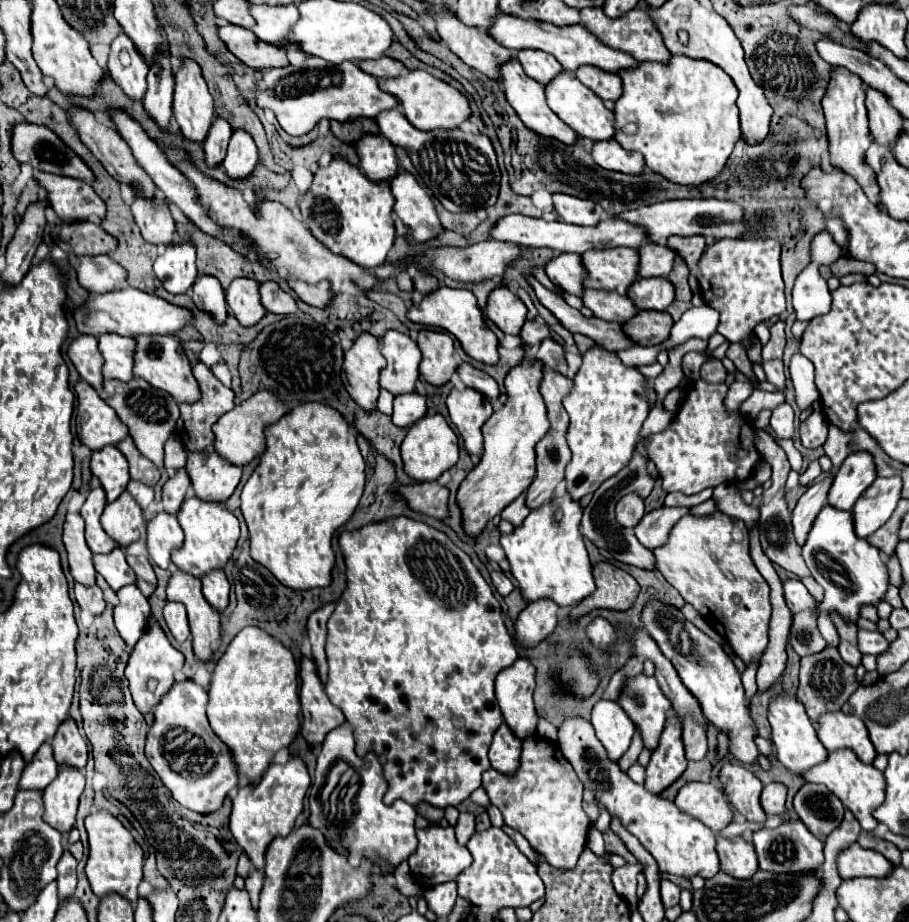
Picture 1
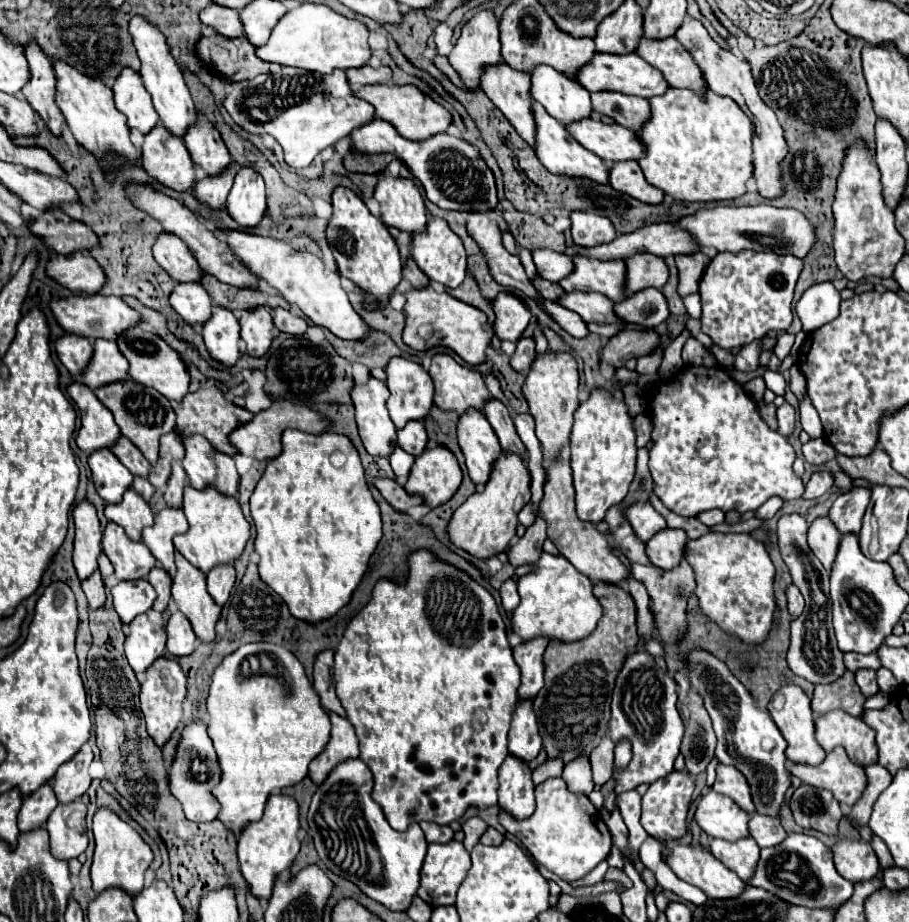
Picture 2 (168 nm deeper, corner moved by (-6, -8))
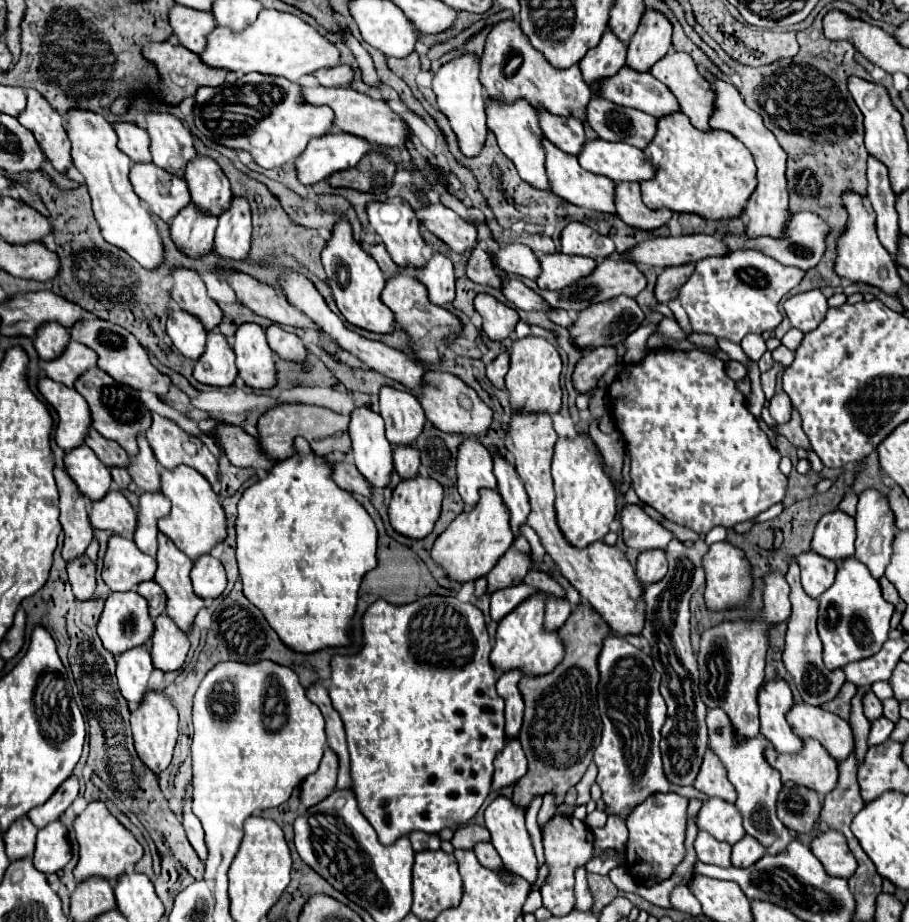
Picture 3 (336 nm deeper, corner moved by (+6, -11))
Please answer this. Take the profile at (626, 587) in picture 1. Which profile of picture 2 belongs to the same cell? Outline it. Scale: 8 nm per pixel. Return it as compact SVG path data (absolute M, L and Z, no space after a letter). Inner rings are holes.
M603 582L593 586L593 596L601 602L603 608L603 616L597 622L597 628L591 636L579 642L549 642L543 654L545 686L533 698L543 750L547 752L547 758L561 758L563 764L569 764L579 756L589 758L591 750L597 748L601 738L607 734L615 678L627 654L631 654L639 644L633 598L621 586Z

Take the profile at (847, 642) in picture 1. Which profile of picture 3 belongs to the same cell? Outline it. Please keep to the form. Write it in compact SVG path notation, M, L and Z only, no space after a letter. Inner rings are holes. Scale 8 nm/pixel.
M867 691L867 693L865 693L865 697L863 697L863 711L865 711L865 717L867 717L869 721L881 717L883 707L881 707L881 701L875 697L873 691Z

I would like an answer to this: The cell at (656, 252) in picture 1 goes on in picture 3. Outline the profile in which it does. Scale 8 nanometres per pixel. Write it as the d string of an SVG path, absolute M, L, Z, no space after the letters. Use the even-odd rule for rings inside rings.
M607 257L607 259L603 259L603 261L597 265L597 269L595 269L589 277L583 277L581 281L573 283L569 289L563 289L563 291L541 291L541 295L545 297L545 301L547 301L553 309L583 311L585 307L591 307L591 305L595 305L595 303L613 299L613 297L617 297L617 295L637 297L645 287L647 287L647 279L645 279L645 275L639 271L639 267L637 267L635 263Z

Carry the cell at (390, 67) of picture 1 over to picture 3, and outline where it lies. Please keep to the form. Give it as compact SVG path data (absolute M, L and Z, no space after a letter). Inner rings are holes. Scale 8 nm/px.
M337 65L333 69L319 69L315 77L323 87L351 87L355 71L349 65Z

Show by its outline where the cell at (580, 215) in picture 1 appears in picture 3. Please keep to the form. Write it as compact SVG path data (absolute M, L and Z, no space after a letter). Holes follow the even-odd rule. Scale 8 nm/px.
M573 221L561 231L561 251L569 255L583 255L591 259L609 257L615 253L615 245L607 235L593 231L589 225Z

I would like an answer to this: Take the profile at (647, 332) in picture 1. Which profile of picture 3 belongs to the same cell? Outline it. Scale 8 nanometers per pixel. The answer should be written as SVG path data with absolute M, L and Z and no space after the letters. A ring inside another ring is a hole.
M597 347L583 355L577 363L573 373L573 383L579 393L585 393L597 387L597 381L617 363L617 349L615 347Z

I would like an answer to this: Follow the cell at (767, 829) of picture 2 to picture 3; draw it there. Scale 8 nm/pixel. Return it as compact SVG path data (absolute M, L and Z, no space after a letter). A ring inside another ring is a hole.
M745 835L741 841L733 845L731 863L735 867L745 867L745 865L753 865L753 861L759 861L763 855L765 855L765 847L755 837Z

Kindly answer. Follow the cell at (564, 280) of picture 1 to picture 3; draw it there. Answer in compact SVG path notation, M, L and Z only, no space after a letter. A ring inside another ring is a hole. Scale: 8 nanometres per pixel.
M507 245L495 253L495 263L509 275L523 275L529 279L537 279L541 275L541 263L531 247L527 245Z

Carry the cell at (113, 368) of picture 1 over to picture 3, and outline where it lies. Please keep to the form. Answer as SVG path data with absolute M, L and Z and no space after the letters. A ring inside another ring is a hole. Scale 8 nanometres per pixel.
M71 341L65 349L65 353L49 363L43 363L43 371L47 377L51 377L57 383L63 383L67 387L73 387L77 377L89 369L97 367L97 353L89 347L85 347L79 341Z

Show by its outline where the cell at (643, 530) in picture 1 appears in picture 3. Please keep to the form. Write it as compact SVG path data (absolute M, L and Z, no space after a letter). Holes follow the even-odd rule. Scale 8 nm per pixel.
M649 549L649 551L639 553L635 573L641 583L655 583L655 581L663 579L667 573L665 551L663 549Z

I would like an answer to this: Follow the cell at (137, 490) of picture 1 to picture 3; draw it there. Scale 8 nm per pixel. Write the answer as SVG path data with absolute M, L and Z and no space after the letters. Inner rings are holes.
M113 467L113 469L111 469L111 475L113 475L113 481L115 481L115 487L117 487L117 489L121 489L121 491L129 489L129 485L133 483L131 475L129 475L129 473L125 471L125 469L119 469L119 467Z

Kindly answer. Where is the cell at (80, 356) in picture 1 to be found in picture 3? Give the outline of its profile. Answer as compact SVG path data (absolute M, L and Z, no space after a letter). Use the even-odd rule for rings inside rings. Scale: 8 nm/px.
M43 325L35 335L35 349L43 361L53 361L63 355L71 335L63 325Z

